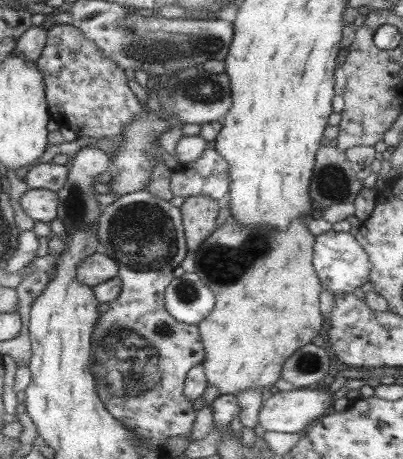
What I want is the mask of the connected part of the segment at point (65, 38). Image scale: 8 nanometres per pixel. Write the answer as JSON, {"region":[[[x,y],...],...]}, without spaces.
{"region":[[[55,24],[47,30],[47,42],[36,61],[44,76],[50,117],[56,127],[66,127],[77,137],[114,137],[141,110],[128,86],[128,77],[112,58],[72,24]]]}

